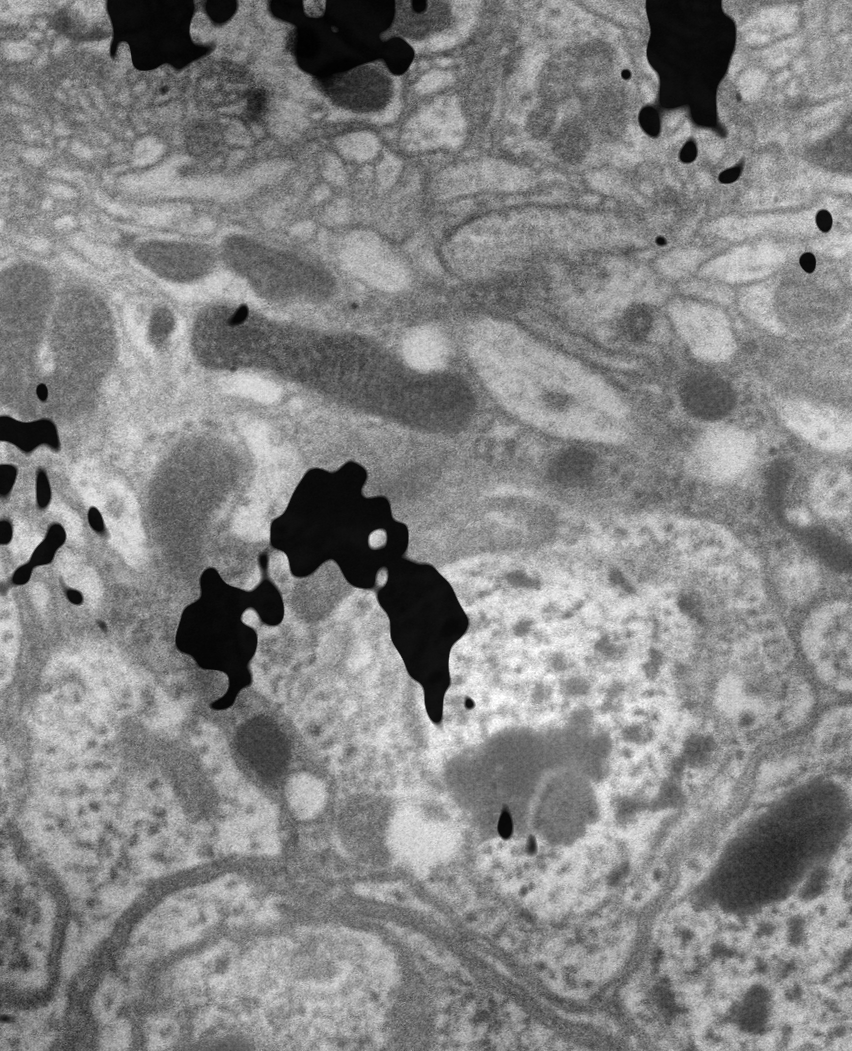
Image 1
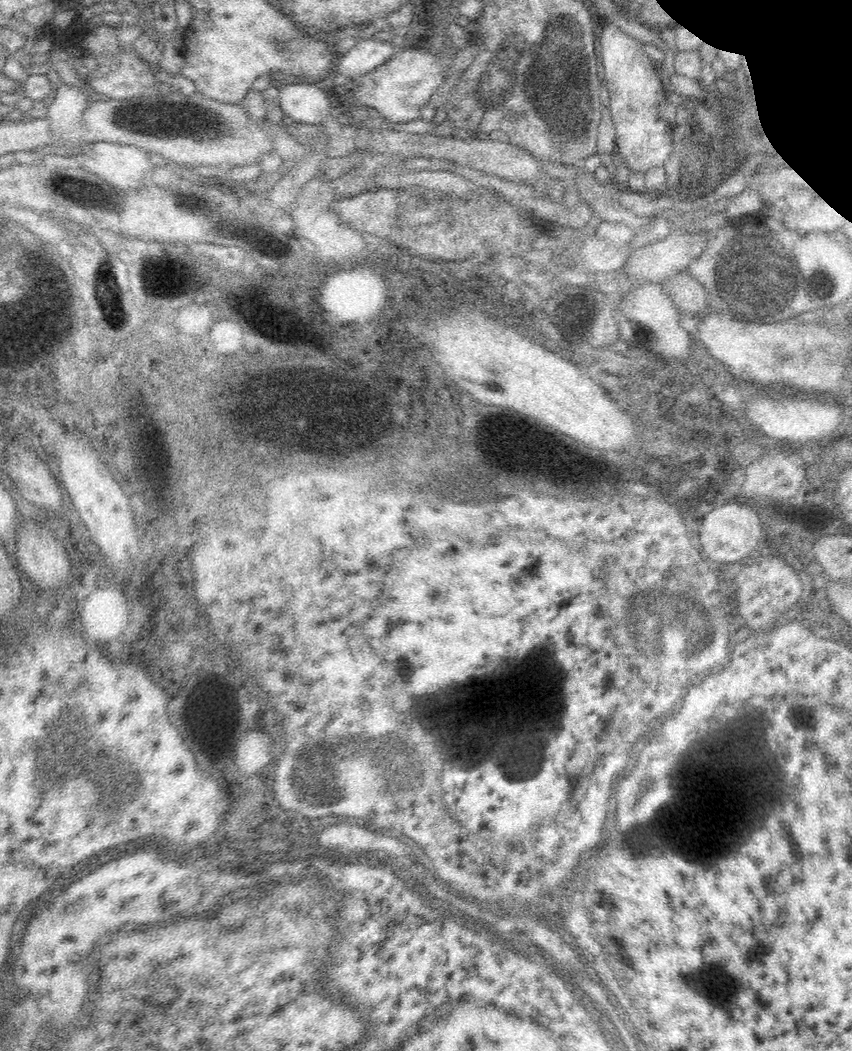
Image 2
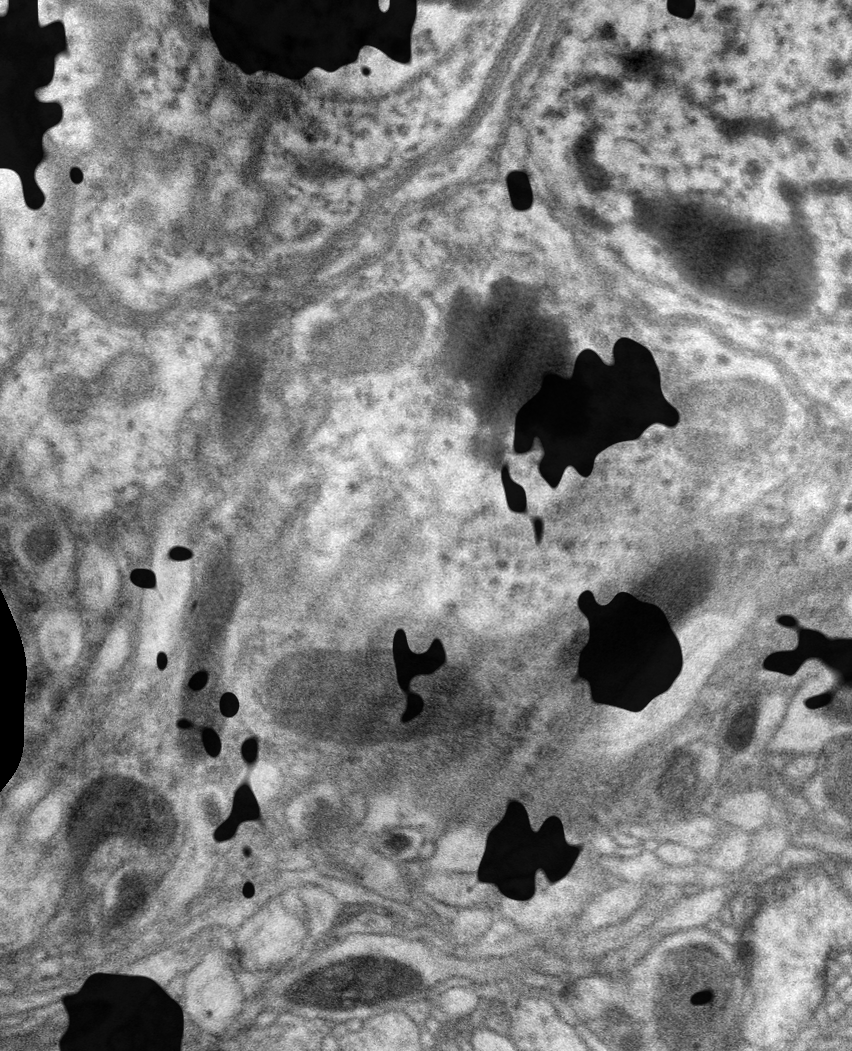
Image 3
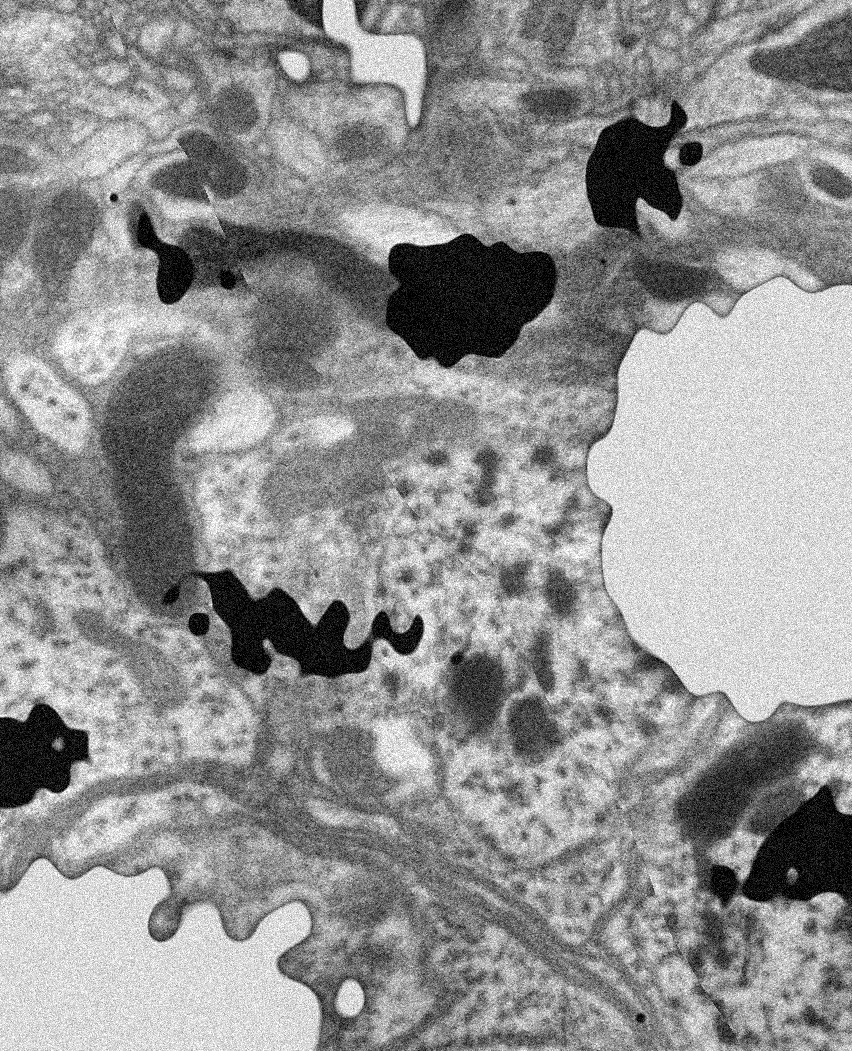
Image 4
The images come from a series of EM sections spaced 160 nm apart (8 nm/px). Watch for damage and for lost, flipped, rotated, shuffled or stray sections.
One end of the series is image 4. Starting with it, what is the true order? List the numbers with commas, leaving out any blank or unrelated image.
4, 1, 2, 3

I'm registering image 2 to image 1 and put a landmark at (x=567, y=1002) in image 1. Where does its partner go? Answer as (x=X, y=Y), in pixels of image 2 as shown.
(x=521, y=926)

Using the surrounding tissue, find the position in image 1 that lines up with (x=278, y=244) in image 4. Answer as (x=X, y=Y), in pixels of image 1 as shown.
(x=328, y=340)

